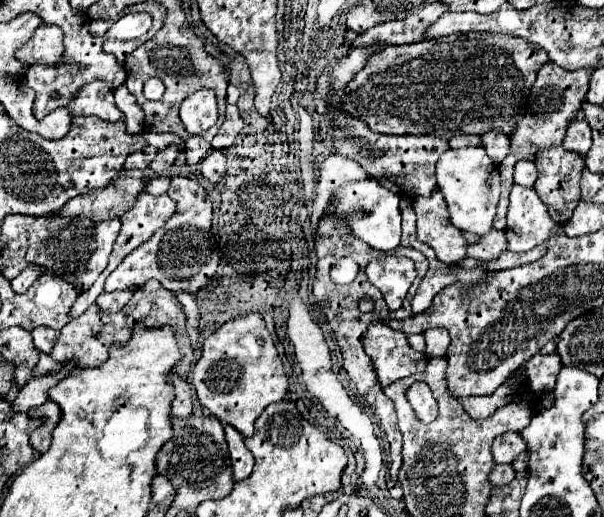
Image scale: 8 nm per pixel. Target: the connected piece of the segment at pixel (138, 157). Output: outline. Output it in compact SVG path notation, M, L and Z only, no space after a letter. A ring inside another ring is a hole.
M146 146L142 152L134 152L134 154L130 154L130 156L126 158L124 168L126 168L126 170L132 170L132 168L140 168L140 170L144 170L144 168L154 160L156 152L158 152L158 150L156 150L154 146Z

